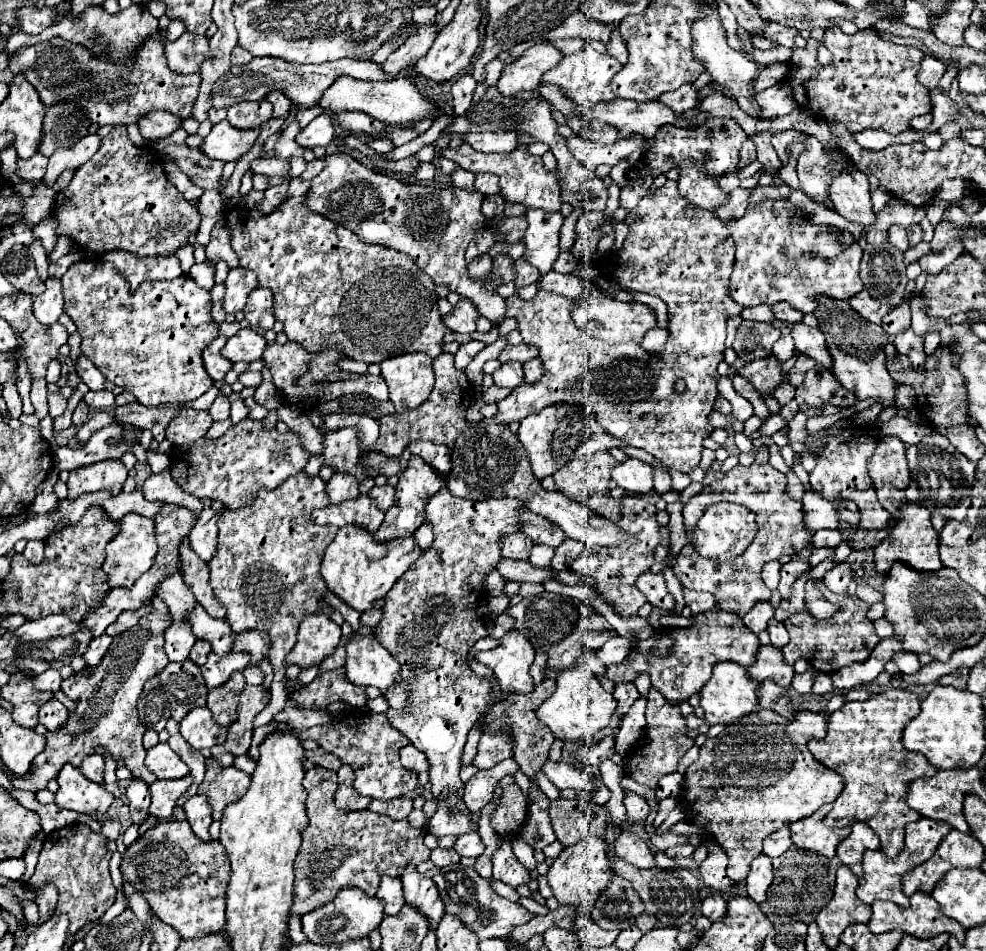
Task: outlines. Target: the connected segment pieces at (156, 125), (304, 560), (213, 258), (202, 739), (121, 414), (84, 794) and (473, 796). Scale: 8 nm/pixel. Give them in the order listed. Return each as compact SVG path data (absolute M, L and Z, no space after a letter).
M148 112L146 116L142 116L138 120L138 128L140 134L146 140L156 140L156 138L166 138L170 136L174 130L178 130L182 124L182 120L178 116L172 116L170 112Z
M298 472L296 476L288 478L280 488L272 492L260 492L254 504L238 508L238 510L224 510L218 520L218 554L208 564L210 566L210 586L214 590L216 600L228 608L226 620L230 622L234 632L248 632L248 630L264 630L270 634L272 652L268 656L274 674L286 676L284 672L284 658L296 644L296 634L302 618L306 614L324 612L330 606L324 596L328 588L324 588L324 580L320 576L320 564L324 558L324 550L334 540L338 528L336 526L318 526L312 522L310 514L316 508L330 506L326 494L326 482L320 476L308 476L306 472Z
M216 224L212 230L212 238L210 244L206 246L206 256L210 262L220 262L226 260L230 268L238 266L238 256L234 254L232 246L230 246L230 230L228 224Z
M194 708L180 722L180 734L196 750L212 748L214 744L226 742L226 728L220 728L220 724L212 720L208 708Z
M138 402L126 404L126 406L116 406L114 408L114 418L120 424L136 426L136 428L148 428L152 430L156 442L164 440L164 428L168 426L168 420L180 410L182 406L160 406L160 408L144 408Z
M66 764L56 780L60 784L56 792L56 804L60 808L98 818L114 802L114 796L102 784L84 778L84 774L72 764Z
M510 758L510 760L504 760L504 762L496 764L494 768L476 772L476 776L472 776L470 782L464 786L462 800L468 806L468 810L470 812L480 812L492 800L494 788L498 786L498 782L506 774L514 774L516 770L518 770L518 764Z

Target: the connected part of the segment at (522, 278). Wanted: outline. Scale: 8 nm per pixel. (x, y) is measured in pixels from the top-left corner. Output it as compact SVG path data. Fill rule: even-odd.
M518 258L516 260L516 288L522 288L522 286L528 286L528 284L536 284L538 278L540 278L540 272L526 260L526 258Z

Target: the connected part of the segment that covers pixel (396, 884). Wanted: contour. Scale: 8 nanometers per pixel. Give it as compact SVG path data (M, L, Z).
M384 876L380 882L380 888L376 892L376 898L384 902L384 914L394 916L400 912L400 908L406 904L402 894L402 882L400 878L388 878Z

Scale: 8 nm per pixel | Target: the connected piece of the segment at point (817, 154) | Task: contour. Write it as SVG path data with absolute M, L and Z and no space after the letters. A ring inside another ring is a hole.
M808 136L804 150L798 156L798 178L802 192L814 198L828 198L828 186L832 178L840 176L840 172L844 172L844 164L832 168L830 160L820 150L820 142L814 136Z

